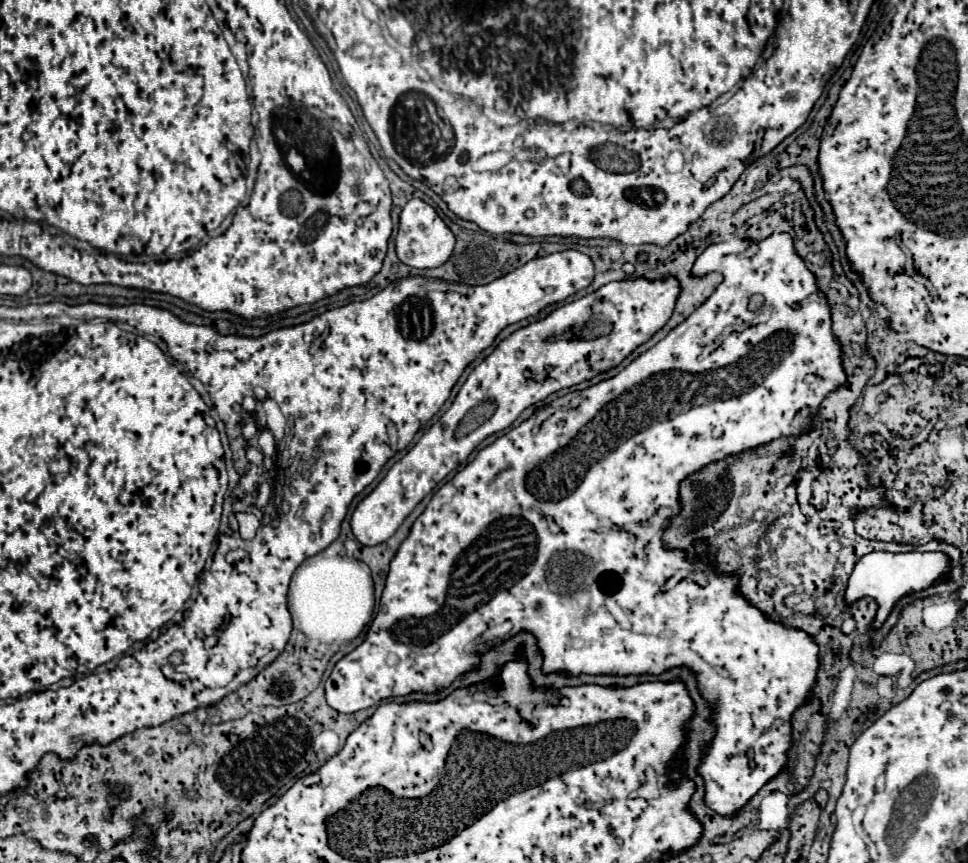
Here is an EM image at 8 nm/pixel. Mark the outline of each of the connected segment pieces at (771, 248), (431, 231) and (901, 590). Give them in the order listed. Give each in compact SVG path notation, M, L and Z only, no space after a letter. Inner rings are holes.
M774 231L770 237L762 241L750 241L734 237L724 243L708 245L706 251L696 259L691 273L694 276L703 276L710 272L722 273L723 281L716 287L716 291L690 315L686 317L678 327L674 327L662 341L658 341L654 347L644 351L638 359L634 359L630 365L626 365L616 377L610 377L606 381L600 381L584 391L574 391L564 397L554 399L550 405L538 409L532 417L522 421L518 427L512 427L508 433L498 437L488 447L480 449L478 455L462 469L458 471L450 481L446 481L434 495L432 501L426 505L424 513L414 521L408 537L400 543L394 559L390 561L390 571L386 577L386 585L382 591L380 607L376 617L370 623L370 629L364 637L364 641L344 655L332 669L330 677L326 679L326 701L332 709L338 713L354 713L366 707L372 707L388 697L408 695L414 691L436 691L442 687L448 687L458 675L470 671L476 665L476 657L470 657L466 653L466 645L472 643L476 637L480 637L486 629L510 621L514 631L528 629L538 639L538 647L544 655L542 669L546 673L550 671L566 671L568 675L640 675L640 673L662 673L664 669L686 665L692 671L698 673L698 687L700 693L712 703L716 709L714 723L718 727L718 733L712 741L712 745L704 753L704 761L700 765L700 775L704 777L706 785L706 805L720 813L722 817L734 817L738 815L746 803L778 773L782 773L788 767L788 751L792 747L792 713L806 705L812 699L812 689L818 679L818 645L814 643L814 637L802 629L786 627L782 621L772 621L766 617L758 607L754 607L740 591L740 575L734 573L716 573L710 569L710 581L706 585L700 585L694 579L682 579L672 589L662 591L666 581L680 569L680 567L692 567L688 559L686 549L666 549L662 537L654 537L646 547L646 557L638 559L634 553L634 537L630 533L618 531L622 525L640 521L648 525L648 521L658 513L658 509L666 507L672 509L672 513L680 513L682 501L680 501L680 483L696 473L702 471L706 465L714 461L722 461L730 455L740 455L744 451L752 451L760 445L766 445L780 437L798 437L812 429L814 417L820 409L820 403L832 393L836 387L844 385L846 373L842 367L842 345L838 337L832 333L832 319L830 319L830 305L826 301L826 295L816 285L816 275L804 265L802 257L796 253L794 239L790 233ZM756 293L764 295L765 303L760 312L748 311L748 299ZM670 405L692 405L670 417ZM580 431L592 431L594 437L590 441L590 451L584 453L584 459L580 461ZM606 597L612 597L630 617L632 617L632 629L626 631L618 625L618 621L608 613L604 601ZM774 719L784 719L784 727L772 727Z
M410 199L400 213L400 227L396 235L396 255L402 263L414 269L434 269L444 265L454 249L454 235L432 205L422 199Z
M872 551L872 553L868 553L868 555L864 555L864 557L860 557L856 561L854 573L849 577L844 598L846 603L852 604L858 601L860 597L872 597L878 605L878 612L876 617L874 617L874 621L872 621L872 629L878 631L884 625L885 620L888 619L892 607L904 595L910 595L910 593L916 593L916 591L924 591L928 587L944 583L944 581L950 579L950 573L952 573L950 559L948 559L946 553L940 553L940 551L928 551L928 553L920 553L920 551L890 553L890 561L888 561L888 553Z

